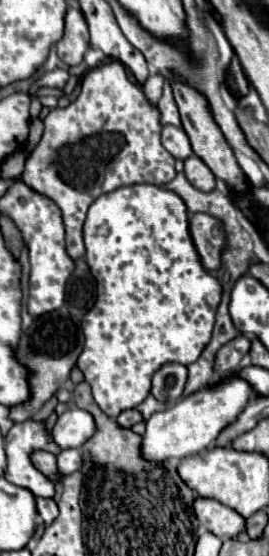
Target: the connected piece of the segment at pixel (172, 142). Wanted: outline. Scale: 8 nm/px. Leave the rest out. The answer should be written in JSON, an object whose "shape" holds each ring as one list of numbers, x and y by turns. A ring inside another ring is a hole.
{"shape":[[163,126,161,130,161,144,167,148,167,152,171,152,175,158,189,158,193,156,191,144,189,144,189,136,185,134,183,128,177,126]]}

